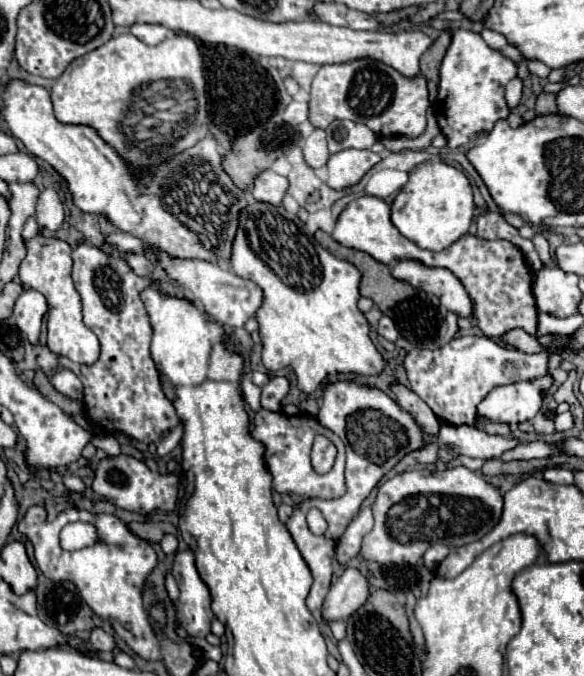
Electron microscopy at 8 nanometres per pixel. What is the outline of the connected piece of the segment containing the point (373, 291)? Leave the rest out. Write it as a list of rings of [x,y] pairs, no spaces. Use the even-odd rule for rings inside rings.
[[[317,230],[315,232],[315,240],[321,246],[325,246],[325,250],[329,250],[333,256],[337,256],[341,260],[347,260],[347,262],[353,262],[357,266],[357,270],[361,270],[361,274],[363,274],[363,278],[361,278],[361,296],[371,298],[379,306],[379,310],[383,314],[387,314],[389,318],[393,318],[395,320],[395,326],[397,326],[397,330],[399,330],[399,334],[403,338],[407,338],[409,342],[413,342],[417,346],[425,346],[425,344],[437,340],[439,326],[441,326],[441,314],[431,304],[431,300],[427,298],[427,294],[423,290],[417,290],[417,288],[409,286],[407,282],[401,282],[401,280],[393,278],[389,266],[373,260],[365,252],[359,252],[359,250],[353,250],[353,248],[347,248],[347,246],[341,246],[337,240],[333,240],[323,230]]]

